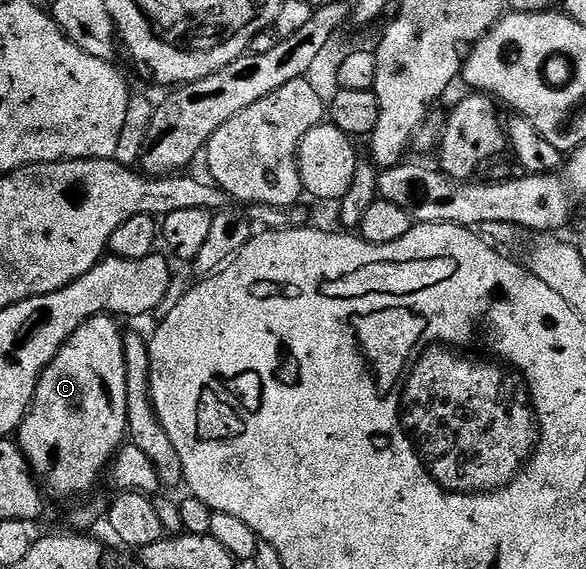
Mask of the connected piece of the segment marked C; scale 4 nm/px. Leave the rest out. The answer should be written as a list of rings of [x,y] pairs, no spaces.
[[[107,313],[95,315],[70,335],[57,357],[53,357],[51,364],[41,373],[31,407],[17,432],[17,442],[31,467],[31,474],[48,492],[51,490],[63,499],[93,490],[128,438],[127,370],[123,352],[125,331],[119,328],[118,322],[118,318]]]

